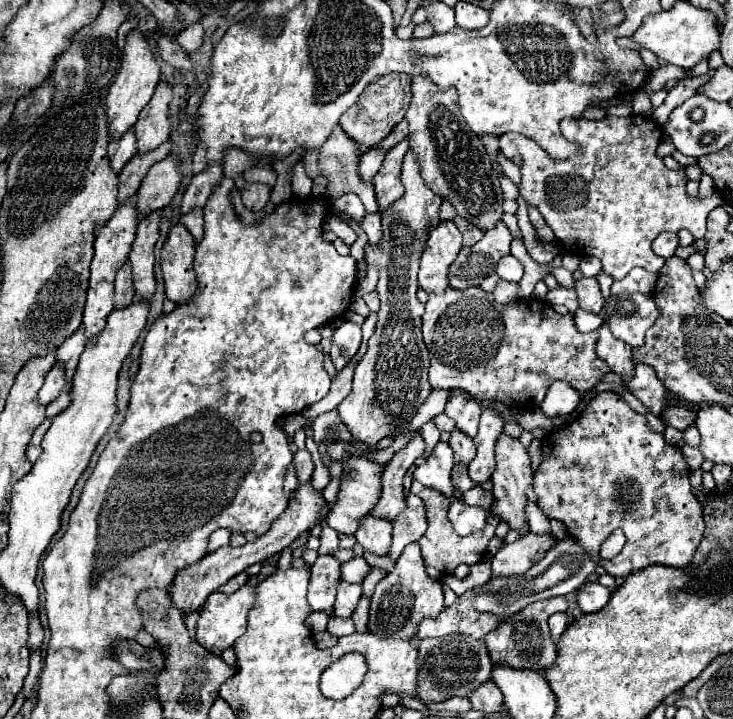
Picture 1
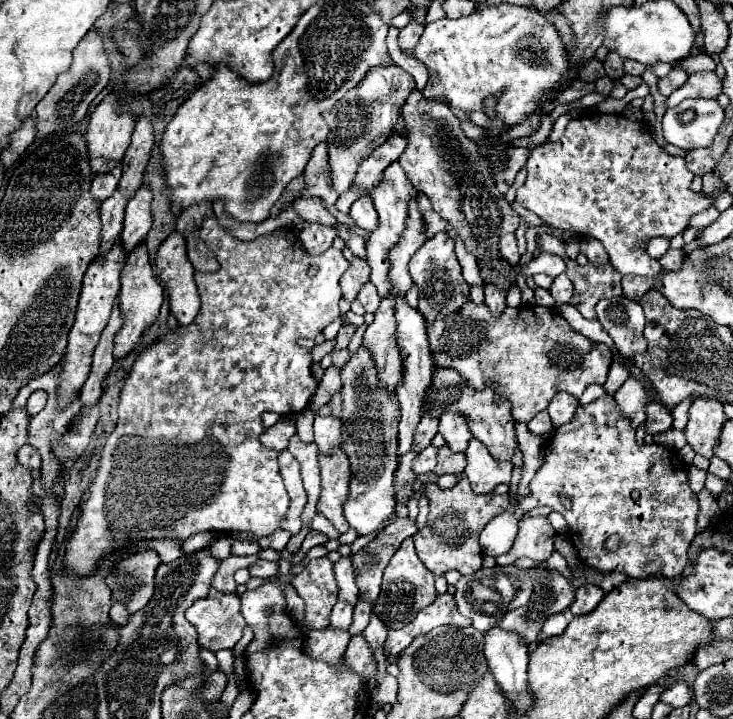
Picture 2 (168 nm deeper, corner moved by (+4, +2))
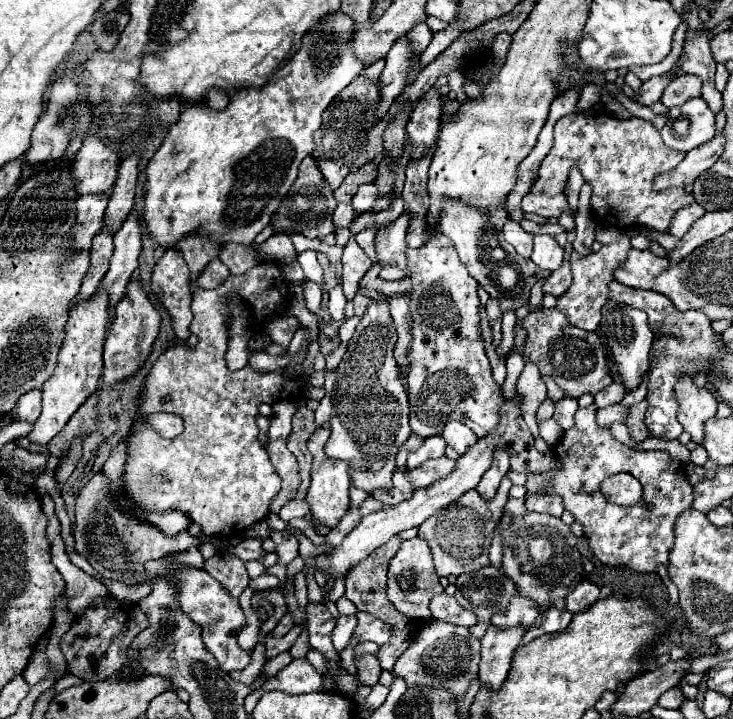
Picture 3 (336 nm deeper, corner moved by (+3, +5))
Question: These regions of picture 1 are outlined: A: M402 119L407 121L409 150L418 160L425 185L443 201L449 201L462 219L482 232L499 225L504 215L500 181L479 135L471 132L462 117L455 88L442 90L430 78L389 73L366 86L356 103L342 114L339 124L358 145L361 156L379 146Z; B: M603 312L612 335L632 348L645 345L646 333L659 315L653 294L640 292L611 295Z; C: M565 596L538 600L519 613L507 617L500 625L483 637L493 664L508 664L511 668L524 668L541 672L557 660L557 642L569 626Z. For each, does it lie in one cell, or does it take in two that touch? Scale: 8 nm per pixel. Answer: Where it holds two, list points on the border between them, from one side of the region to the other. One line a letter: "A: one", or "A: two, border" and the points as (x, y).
A: two, border (412, 78), (410, 81), (411, 98), (404, 113), (404, 118)
B: one
C: two, border (565, 611), (554, 612), (546, 622), (549, 635), (556, 642)

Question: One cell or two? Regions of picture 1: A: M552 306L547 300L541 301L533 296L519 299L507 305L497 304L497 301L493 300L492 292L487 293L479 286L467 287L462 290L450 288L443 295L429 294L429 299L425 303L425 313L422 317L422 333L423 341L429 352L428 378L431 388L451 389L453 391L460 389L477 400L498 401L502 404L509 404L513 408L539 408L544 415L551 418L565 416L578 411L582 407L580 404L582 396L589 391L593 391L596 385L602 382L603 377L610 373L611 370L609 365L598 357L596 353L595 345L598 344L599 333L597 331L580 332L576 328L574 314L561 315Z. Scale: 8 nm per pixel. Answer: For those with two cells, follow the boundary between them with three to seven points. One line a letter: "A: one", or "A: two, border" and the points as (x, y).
A: two, border (581, 396), (564, 380), (556, 380), (547, 389), (539, 408)

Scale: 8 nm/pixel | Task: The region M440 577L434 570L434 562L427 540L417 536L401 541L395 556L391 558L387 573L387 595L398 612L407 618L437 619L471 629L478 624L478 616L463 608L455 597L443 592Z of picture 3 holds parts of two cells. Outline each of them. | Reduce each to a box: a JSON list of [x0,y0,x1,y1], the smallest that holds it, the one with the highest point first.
[[387,536,444,619],[430,594,478,629]]

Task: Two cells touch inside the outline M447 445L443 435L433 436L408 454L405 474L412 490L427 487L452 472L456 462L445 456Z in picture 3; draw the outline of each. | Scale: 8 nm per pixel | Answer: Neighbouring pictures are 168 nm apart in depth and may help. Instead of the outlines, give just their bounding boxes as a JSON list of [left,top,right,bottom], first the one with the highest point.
[[406,435,447,469],[405,456,455,491]]

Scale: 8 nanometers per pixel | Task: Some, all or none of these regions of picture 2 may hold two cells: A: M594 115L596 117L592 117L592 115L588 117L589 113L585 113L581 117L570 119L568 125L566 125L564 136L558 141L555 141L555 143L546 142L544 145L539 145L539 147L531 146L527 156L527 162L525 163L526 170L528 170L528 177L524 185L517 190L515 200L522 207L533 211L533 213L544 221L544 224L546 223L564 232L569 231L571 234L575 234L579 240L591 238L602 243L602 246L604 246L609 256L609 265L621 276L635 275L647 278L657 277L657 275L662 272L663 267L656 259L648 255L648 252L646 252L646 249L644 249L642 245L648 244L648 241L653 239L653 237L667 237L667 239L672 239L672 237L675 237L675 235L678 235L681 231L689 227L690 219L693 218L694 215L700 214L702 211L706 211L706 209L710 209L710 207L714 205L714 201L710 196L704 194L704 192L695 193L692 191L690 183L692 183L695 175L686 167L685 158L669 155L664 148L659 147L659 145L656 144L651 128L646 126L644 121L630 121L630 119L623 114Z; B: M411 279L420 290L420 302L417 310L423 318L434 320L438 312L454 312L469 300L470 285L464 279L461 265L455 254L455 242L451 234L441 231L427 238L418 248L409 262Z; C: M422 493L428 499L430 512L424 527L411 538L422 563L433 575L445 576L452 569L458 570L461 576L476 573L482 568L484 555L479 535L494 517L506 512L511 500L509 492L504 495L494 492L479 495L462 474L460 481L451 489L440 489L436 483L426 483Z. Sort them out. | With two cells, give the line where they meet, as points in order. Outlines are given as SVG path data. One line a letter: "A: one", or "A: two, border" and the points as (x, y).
A: one
B: one
C: one

